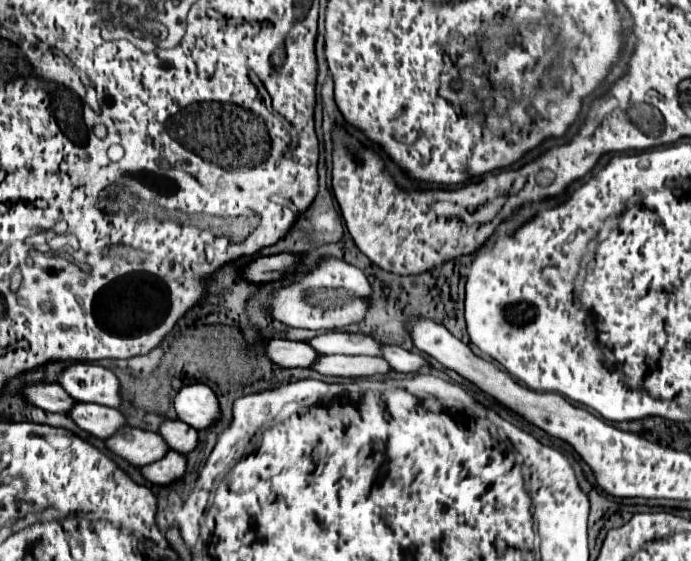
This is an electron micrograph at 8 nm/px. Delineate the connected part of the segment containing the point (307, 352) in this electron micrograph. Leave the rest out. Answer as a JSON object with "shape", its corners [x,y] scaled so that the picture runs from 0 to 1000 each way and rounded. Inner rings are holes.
{"shape":[[[391,604],[388,608],[388,636],[405,654],[449,654],[454,640],[460,640],[460,626],[449,619],[443,608],[417,608],[417,604]]]}

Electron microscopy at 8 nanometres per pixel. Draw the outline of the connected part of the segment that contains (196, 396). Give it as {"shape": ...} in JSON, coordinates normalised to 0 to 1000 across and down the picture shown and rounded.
{"shape":[[[301,686],[263,690],[252,711],[258,747],[281,765],[301,765],[321,747],[313,701]]]}

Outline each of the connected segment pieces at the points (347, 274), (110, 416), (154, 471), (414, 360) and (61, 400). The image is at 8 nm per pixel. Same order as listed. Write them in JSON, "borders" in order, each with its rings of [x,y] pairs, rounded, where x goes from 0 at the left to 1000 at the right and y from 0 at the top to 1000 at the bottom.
{"borders":[[[[472,462],[431,504],[405,512],[394,529],[394,565],[417,583],[434,586],[495,586],[507,576],[518,576],[530,561],[530,540],[535,537],[535,504],[530,490],[492,462]]],[[[113,718],[104,729],[101,743],[124,772],[139,775],[145,783],[156,783],[159,775],[168,775],[177,761],[185,758],[182,743],[171,729],[136,722],[136,718]]],[[[243,804],[237,818],[205,832],[205,847],[220,861],[243,865],[243,861],[252,861],[269,847],[269,829],[272,829],[272,822],[263,807]]],[[[559,615],[556,619],[556,640],[567,651],[567,658],[573,658],[579,665],[602,665],[611,654],[622,651],[611,633],[588,626],[576,615]]],[[[55,683],[35,690],[35,708],[43,711],[43,718],[49,718],[52,725],[61,725],[64,733],[93,740],[96,733],[101,733],[101,725],[107,725],[107,718],[113,718],[107,708],[96,704],[96,697],[90,697],[90,690],[78,683]]]]}

